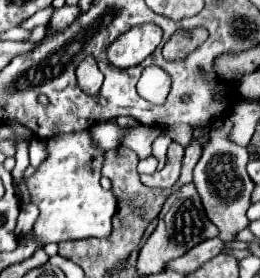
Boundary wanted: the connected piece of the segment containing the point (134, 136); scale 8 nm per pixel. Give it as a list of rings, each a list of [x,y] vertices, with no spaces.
[[[136,126],[136,128],[128,128],[124,138],[120,140],[120,146],[132,148],[140,158],[150,156],[152,152],[152,142],[160,136],[162,132],[158,128],[152,126]]]

